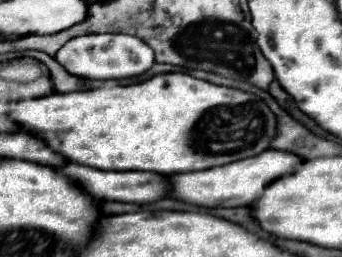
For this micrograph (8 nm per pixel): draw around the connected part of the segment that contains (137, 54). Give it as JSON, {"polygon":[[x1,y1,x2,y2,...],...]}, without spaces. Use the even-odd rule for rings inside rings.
{"polygon":[[83,35,67,41,55,55,55,59,77,77,85,79,125,79,145,73,153,63,151,47,131,35]]}

